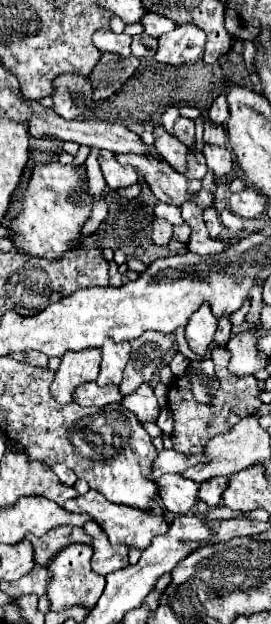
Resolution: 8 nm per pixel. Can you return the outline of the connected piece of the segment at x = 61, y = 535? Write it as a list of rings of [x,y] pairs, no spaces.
[[[58,525],[56,529],[50,529],[42,537],[28,537],[34,547],[34,561],[38,565],[48,567],[48,561],[60,553],[60,549],[72,545],[72,543],[90,543],[92,537],[84,533],[82,527],[70,527],[70,525]]]

